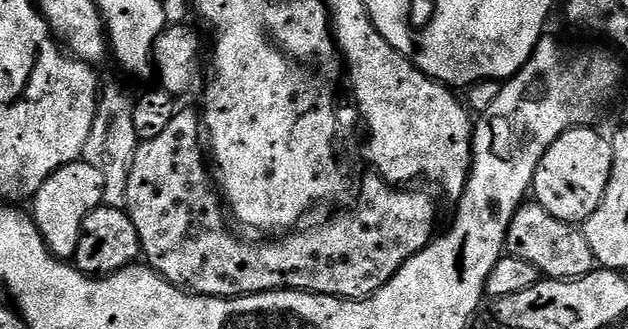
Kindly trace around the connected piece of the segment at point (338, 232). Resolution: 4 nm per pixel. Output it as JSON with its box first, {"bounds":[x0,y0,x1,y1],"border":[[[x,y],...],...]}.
{"bounds":[126,108,437,301],"border":[[[181,108],[174,115],[174,119],[170,119],[169,125],[155,139],[139,142],[136,153],[133,155],[132,166],[129,168],[129,183],[126,187],[126,212],[128,218],[134,223],[134,231],[138,231],[143,260],[153,271],[162,275],[172,285],[176,285],[179,289],[186,289],[190,293],[197,293],[200,297],[248,297],[252,293],[274,293],[277,289],[298,289],[301,293],[321,293],[327,297],[342,297],[350,301],[363,301],[365,297],[371,297],[373,293],[379,291],[414,254],[421,253],[431,243],[434,234],[437,232],[436,205],[432,202],[430,194],[419,193],[416,190],[419,188],[416,187],[393,187],[388,182],[383,181],[379,175],[371,176],[361,183],[360,198],[357,199],[356,206],[353,209],[348,209],[345,213],[334,214],[329,221],[322,222],[317,229],[308,229],[305,233],[289,231],[272,240],[239,241],[232,234],[233,226],[226,220],[226,213],[222,208],[222,198],[214,188],[214,177],[210,172],[209,162],[206,160],[206,145],[202,140],[201,114],[199,112],[195,113],[192,109]]]}

